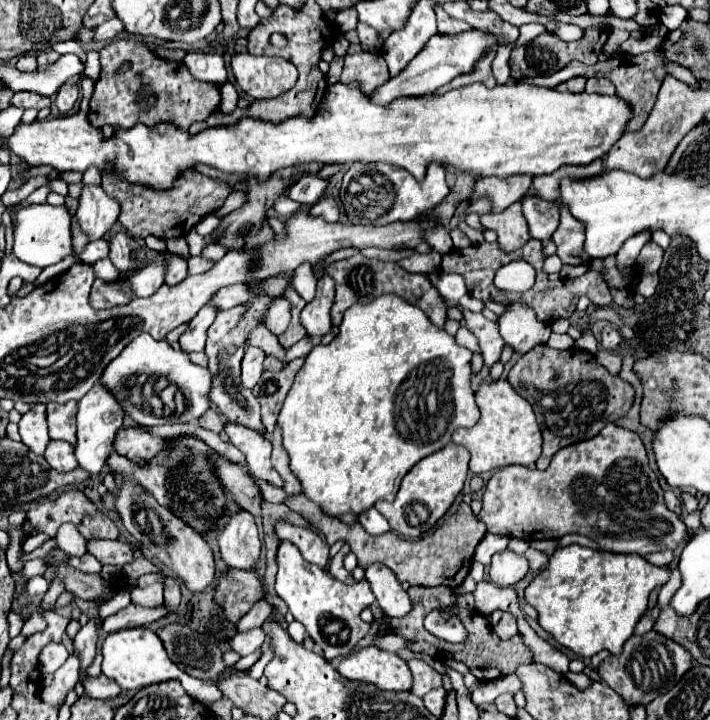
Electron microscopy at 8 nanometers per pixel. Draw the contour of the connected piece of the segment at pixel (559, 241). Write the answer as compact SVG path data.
M562 203L560 205L560 225L556 233L552 235L552 241L556 243L556 255L560 257L562 263L568 263L568 265L588 265L590 263L590 257L588 257L588 262L585 262L587 258L583 249L585 229L584 223L572 217L568 207Z

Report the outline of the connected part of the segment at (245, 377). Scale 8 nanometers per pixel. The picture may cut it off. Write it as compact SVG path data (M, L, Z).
M248 347L246 349L246 355L242 359L242 383L248 389L252 389L262 375L262 371L264 371L262 361L264 361L264 351L262 349L258 349L258 347Z

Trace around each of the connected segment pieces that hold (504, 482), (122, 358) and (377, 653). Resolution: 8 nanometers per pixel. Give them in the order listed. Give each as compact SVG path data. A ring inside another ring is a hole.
M608 423L596 437L562 447L548 469L528 469L528 467L502 467L498 469L484 487L482 511L478 519L486 525L490 533L516 537L524 541L534 539L558 539L566 533L580 533L590 537L604 551L612 553L638 553L648 555L662 549L676 549L686 537L690 537L688 525L672 513L662 497L656 473L648 465L648 453L638 433Z
M142 333L138 335L132 343L128 343L124 347L124 351L112 359L102 377L100 377L100 383L116 397L116 401L122 405L122 409L126 411L126 415L130 415L136 423L140 425L164 425L164 423L186 423L186 421L192 421L192 419L198 419L202 417L208 407L210 407L210 399L208 399L208 389L210 389L210 373L206 367L200 367L200 365L194 365L190 359L188 359L188 353L182 353L182 351L176 351L170 347L168 341L156 341L152 335L148 333ZM132 375L162 375L166 377L170 383L174 383L176 387L180 387L182 395L184 395L184 401L186 401L186 409L182 415L174 413L174 415L168 415L168 417L156 417L156 415L150 415L146 413L142 407L136 407L136 405L130 405L128 399L126 399L126 391L124 391L124 385L122 381L132 377Z
M368 645L364 649L352 649L348 655L340 657L338 663L338 673L346 679L354 679L354 681L366 681L366 683L374 683L376 687L384 689L384 691L408 691L412 681L410 681L410 673L408 673L408 665L404 659L400 659L396 653L388 653L376 645Z

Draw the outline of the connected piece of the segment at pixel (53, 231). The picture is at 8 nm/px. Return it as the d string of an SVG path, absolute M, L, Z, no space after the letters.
M40 203L40 205L14 205L10 207L10 217L12 217L12 225L14 225L14 245L12 245L12 253L28 263L28 265L36 265L36 267L48 267L54 265L58 261L62 261L64 257L72 255L72 213L68 211L66 205L48 205L48 203Z

